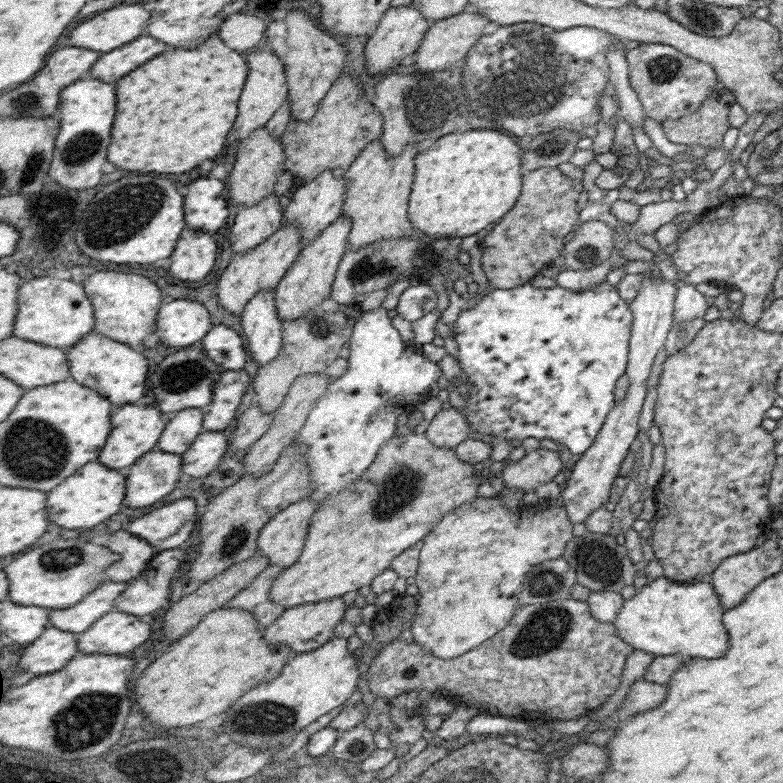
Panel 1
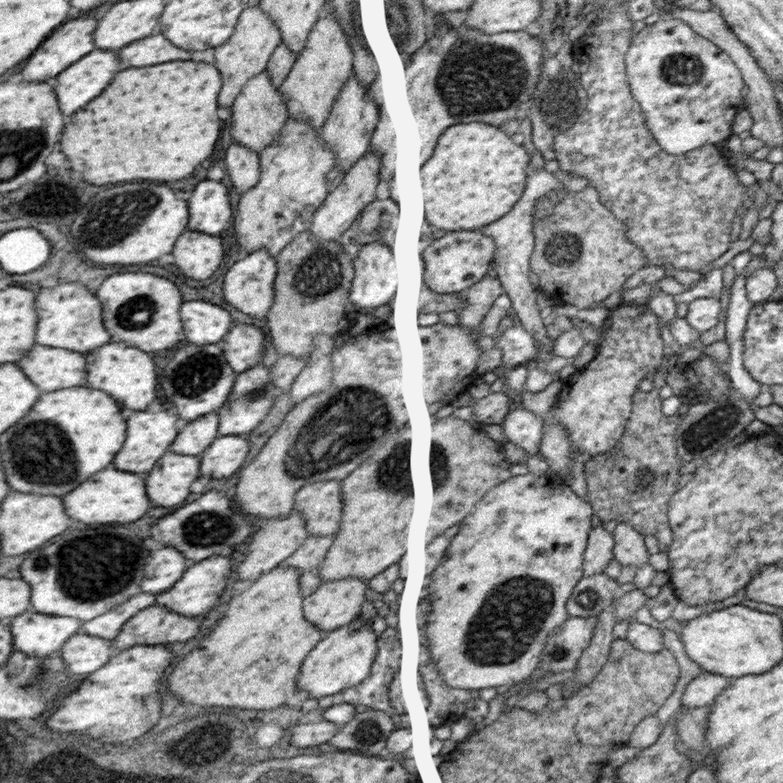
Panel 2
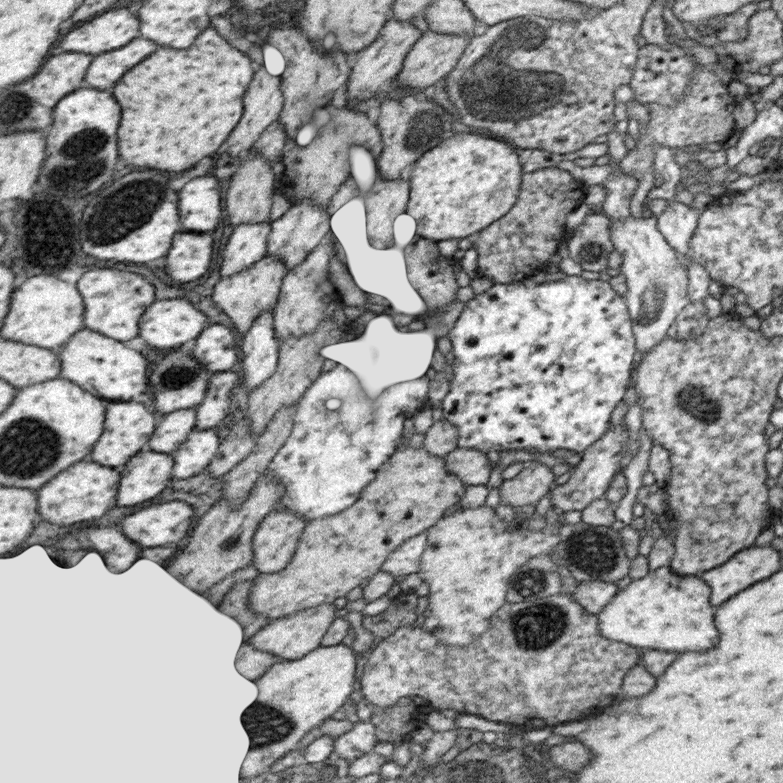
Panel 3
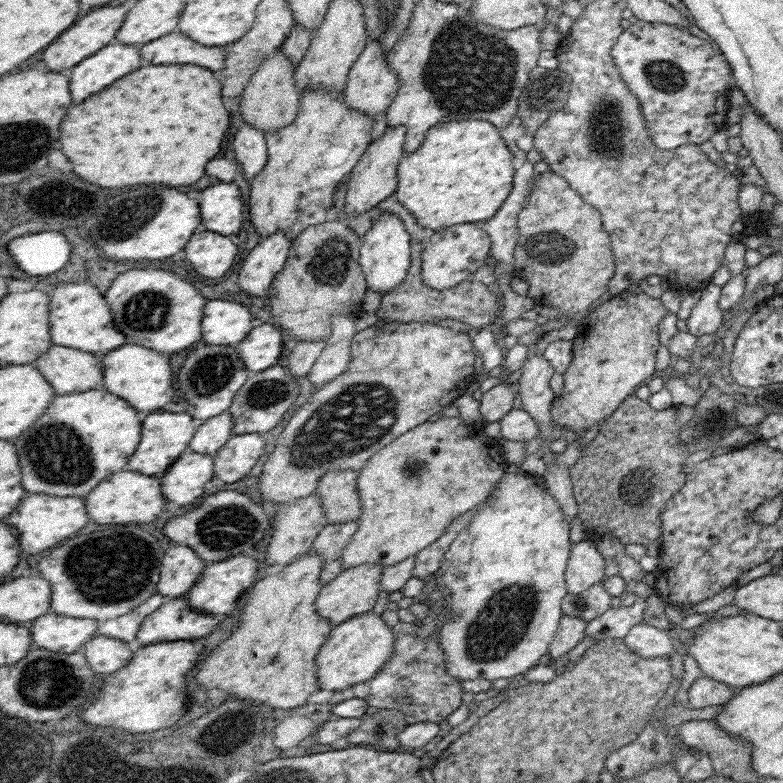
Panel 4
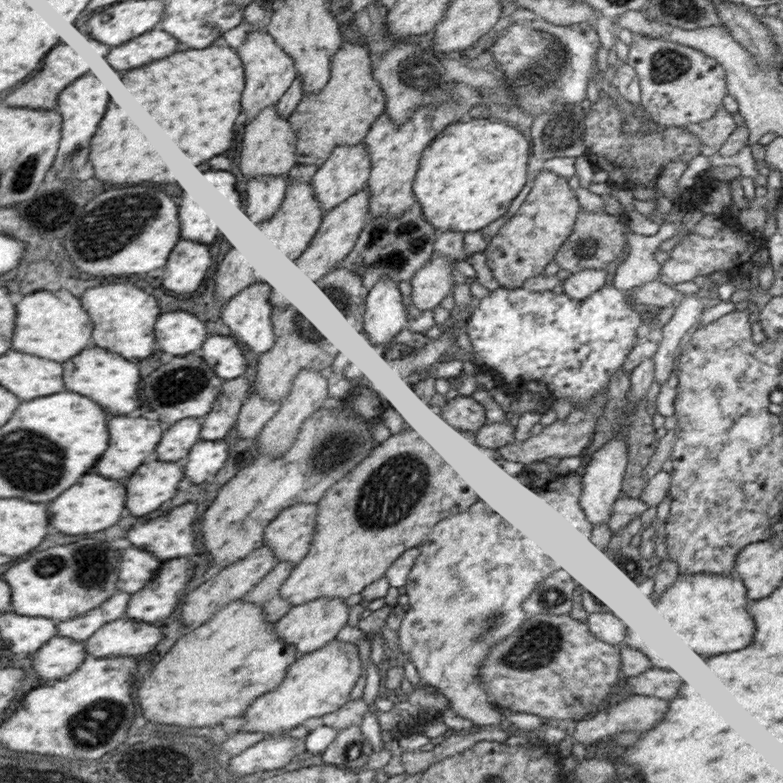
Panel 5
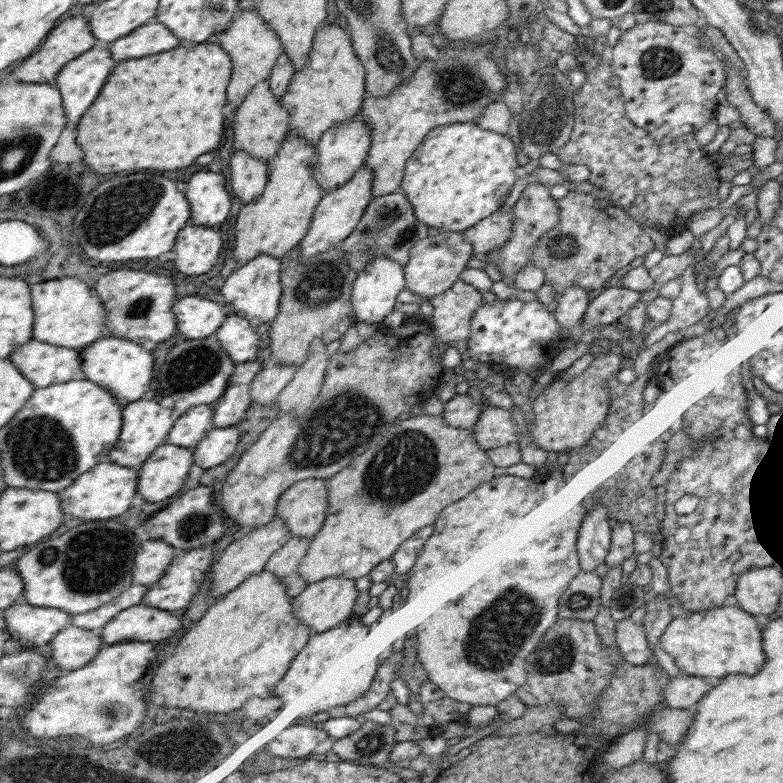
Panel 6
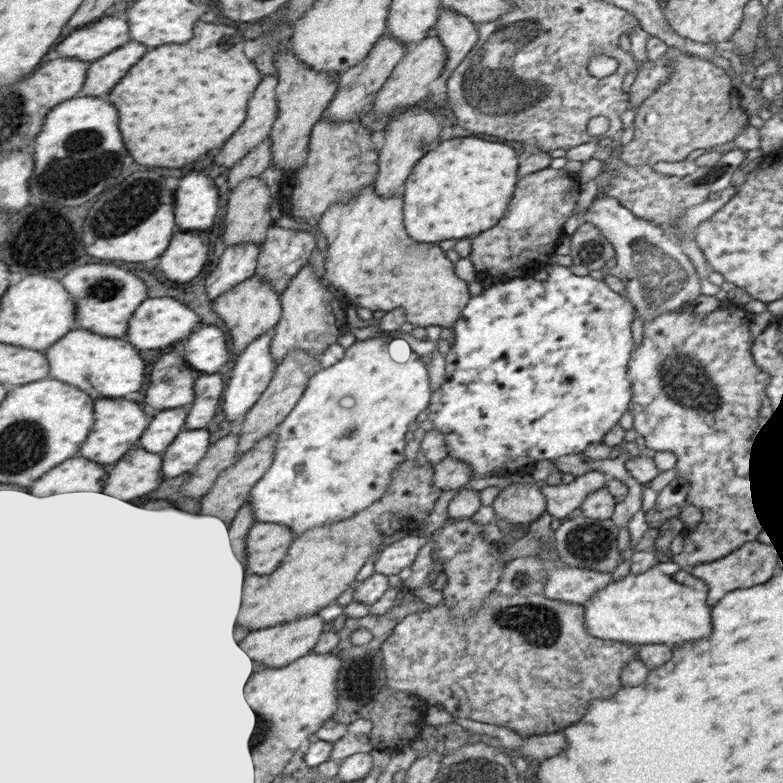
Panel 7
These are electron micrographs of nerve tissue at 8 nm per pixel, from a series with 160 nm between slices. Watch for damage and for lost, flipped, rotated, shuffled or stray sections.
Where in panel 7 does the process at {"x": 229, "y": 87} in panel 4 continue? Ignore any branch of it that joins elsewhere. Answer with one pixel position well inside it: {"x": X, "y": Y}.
{"x": 265, "y": 109}

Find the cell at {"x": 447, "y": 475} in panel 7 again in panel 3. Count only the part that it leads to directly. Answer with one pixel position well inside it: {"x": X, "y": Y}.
{"x": 472, "y": 467}

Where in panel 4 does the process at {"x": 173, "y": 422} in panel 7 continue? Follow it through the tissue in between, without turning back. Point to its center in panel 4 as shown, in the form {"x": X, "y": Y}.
{"x": 215, "y": 434}

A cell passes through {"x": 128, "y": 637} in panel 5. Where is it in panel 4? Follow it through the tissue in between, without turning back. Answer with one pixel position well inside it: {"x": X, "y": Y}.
{"x": 177, "y": 621}

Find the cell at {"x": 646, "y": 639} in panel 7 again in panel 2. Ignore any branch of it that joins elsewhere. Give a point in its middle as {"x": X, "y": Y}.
{"x": 736, "y": 641}

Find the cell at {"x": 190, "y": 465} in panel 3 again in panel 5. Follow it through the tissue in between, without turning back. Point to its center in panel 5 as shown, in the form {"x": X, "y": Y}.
{"x": 208, "y": 458}

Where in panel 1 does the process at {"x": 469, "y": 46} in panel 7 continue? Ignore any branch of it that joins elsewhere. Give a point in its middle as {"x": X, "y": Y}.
{"x": 439, "y": 0}

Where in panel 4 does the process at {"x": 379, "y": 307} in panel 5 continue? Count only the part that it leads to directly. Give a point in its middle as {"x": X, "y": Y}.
{"x": 387, "y": 252}

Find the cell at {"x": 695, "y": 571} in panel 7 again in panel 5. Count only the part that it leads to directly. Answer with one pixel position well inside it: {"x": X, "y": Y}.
{"x": 764, "y": 564}

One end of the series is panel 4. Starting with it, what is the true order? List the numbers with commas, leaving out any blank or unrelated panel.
4, 2, 6, 5, 1, 3, 7

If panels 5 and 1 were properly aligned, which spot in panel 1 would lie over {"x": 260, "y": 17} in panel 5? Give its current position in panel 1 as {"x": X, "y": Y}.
{"x": 257, "y": 20}

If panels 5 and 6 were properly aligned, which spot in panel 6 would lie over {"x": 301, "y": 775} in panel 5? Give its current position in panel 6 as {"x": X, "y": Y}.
{"x": 311, "y": 772}

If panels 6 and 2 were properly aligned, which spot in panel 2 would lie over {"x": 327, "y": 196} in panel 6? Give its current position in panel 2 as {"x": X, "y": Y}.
{"x": 322, "y": 204}

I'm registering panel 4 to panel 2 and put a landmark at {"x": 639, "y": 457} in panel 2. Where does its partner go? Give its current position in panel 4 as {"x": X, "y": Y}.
{"x": 627, "y": 458}

